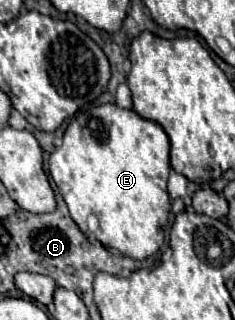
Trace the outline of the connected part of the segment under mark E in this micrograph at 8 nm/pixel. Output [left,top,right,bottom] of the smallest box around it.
[49,103,171,261]

